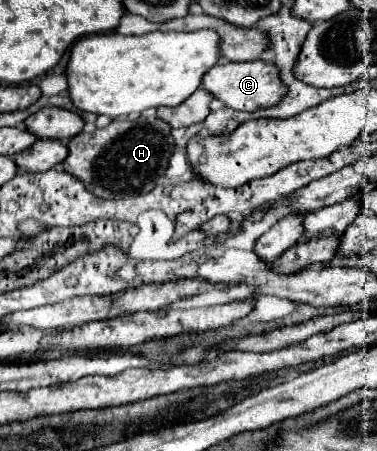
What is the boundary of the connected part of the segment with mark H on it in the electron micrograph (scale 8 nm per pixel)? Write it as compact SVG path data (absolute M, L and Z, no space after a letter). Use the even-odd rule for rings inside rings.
M136 118L136 120L112 120L106 128L96 128L92 132L80 132L72 136L66 144L68 156L64 160L64 172L80 178L86 190L96 194L98 198L130 198L142 192L150 192L156 186L156 180L162 178L168 158L174 148L174 140L170 136L170 126L160 118Z

